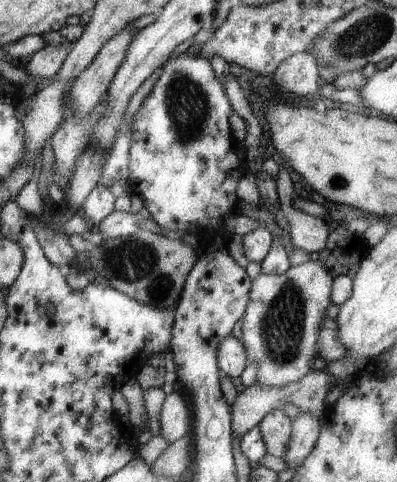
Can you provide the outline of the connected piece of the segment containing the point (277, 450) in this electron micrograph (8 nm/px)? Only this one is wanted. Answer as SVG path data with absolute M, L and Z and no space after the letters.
M276 409L266 414L257 426L260 429L267 453L278 458L283 458L291 440L294 422L283 409Z

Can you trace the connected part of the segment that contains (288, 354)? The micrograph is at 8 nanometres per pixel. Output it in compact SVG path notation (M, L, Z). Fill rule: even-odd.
M316 257L296 267L290 267L284 274L265 275L260 273L252 281L251 302L239 331L242 331L240 336L258 363L258 381L256 383L267 387L281 387L296 382L308 372L312 372L310 361L319 356L319 330L323 320L328 318L325 312L332 303L331 288L333 286L334 277Z

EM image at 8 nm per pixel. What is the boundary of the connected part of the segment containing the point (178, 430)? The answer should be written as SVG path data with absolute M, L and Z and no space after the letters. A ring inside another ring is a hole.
M178 387L167 394L160 411L160 435L169 443L176 442L190 432L190 408L182 394L178 394Z

